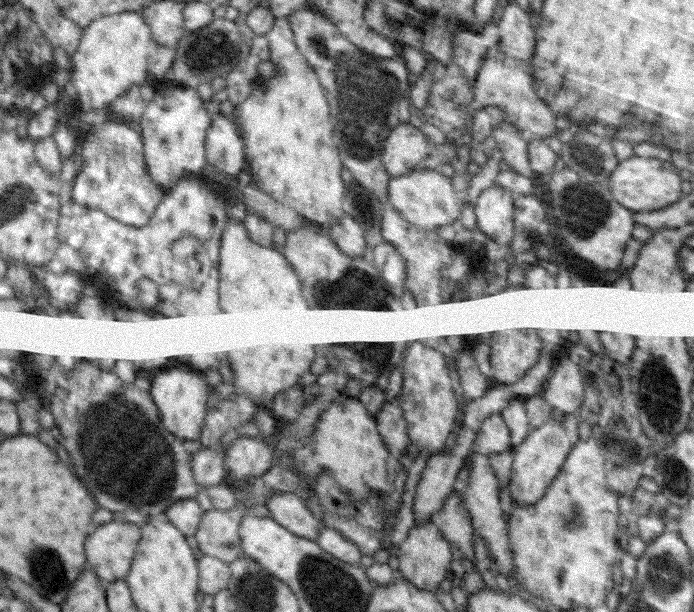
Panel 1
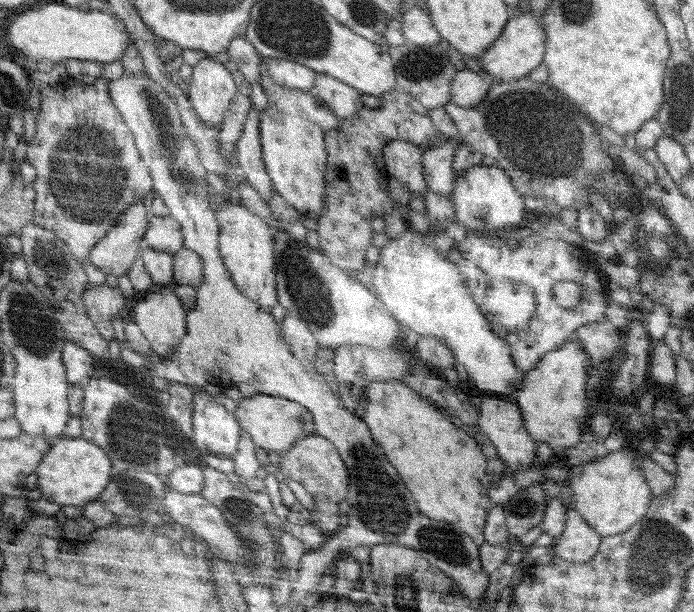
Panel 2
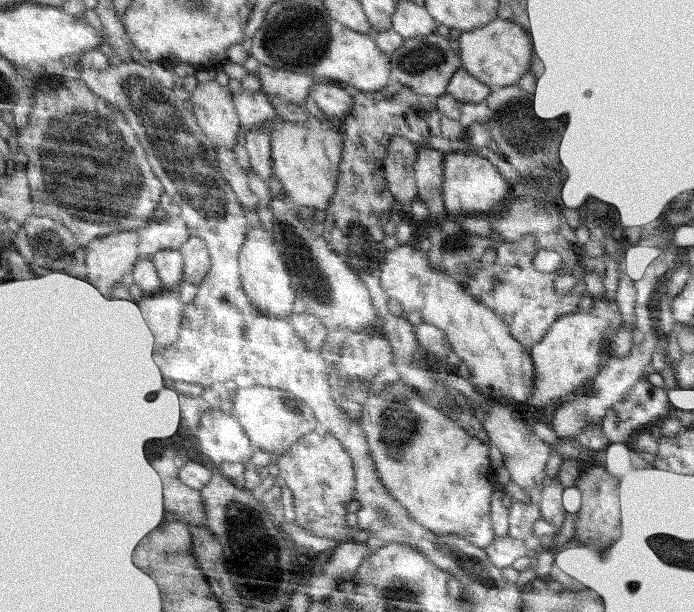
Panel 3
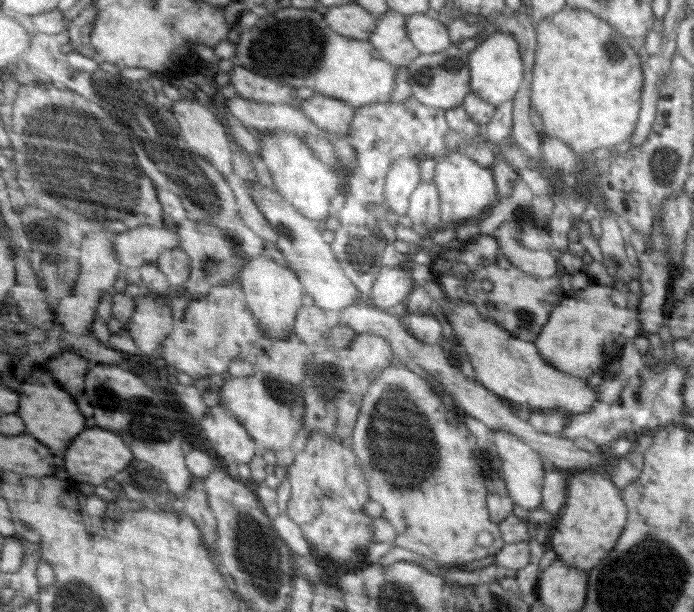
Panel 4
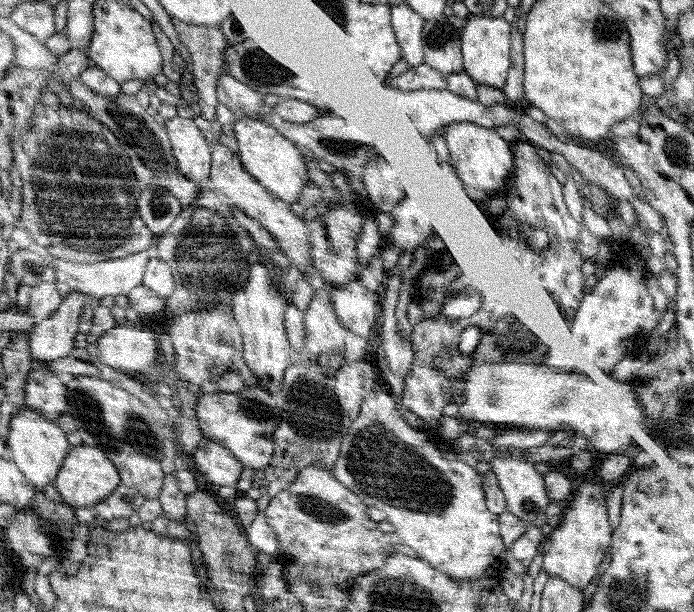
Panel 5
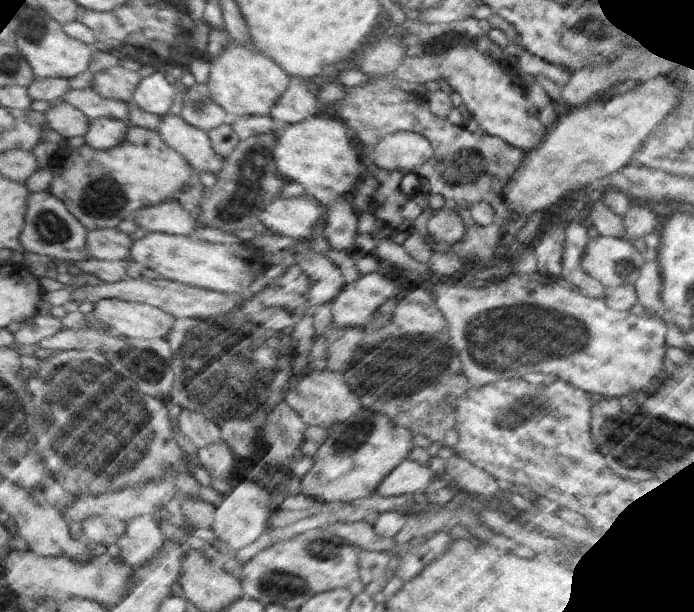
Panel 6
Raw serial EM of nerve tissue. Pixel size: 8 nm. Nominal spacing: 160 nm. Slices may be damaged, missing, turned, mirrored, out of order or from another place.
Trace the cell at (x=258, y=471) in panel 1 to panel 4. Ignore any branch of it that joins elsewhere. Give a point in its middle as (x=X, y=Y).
(x=404, y=177)

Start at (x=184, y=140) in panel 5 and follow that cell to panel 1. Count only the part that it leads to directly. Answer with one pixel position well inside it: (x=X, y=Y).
(x=424, y=560)

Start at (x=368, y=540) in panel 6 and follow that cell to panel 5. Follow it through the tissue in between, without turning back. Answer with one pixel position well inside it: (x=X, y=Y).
(x=174, y=503)

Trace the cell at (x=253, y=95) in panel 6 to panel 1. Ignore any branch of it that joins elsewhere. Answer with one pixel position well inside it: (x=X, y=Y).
(x=110, y=546)

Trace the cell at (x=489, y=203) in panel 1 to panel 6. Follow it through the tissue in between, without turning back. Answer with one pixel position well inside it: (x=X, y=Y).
(x=407, y=477)

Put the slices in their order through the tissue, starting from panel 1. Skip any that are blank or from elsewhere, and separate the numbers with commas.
1, 2, 3, 4, 5, 6

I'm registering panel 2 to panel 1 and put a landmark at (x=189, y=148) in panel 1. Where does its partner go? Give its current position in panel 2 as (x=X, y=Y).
(x=532, y=411)

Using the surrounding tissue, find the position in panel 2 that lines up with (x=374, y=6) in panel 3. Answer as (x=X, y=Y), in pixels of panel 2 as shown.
(x=375, y=9)

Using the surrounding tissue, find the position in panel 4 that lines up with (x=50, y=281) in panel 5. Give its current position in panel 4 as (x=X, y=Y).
(x=60, y=246)

